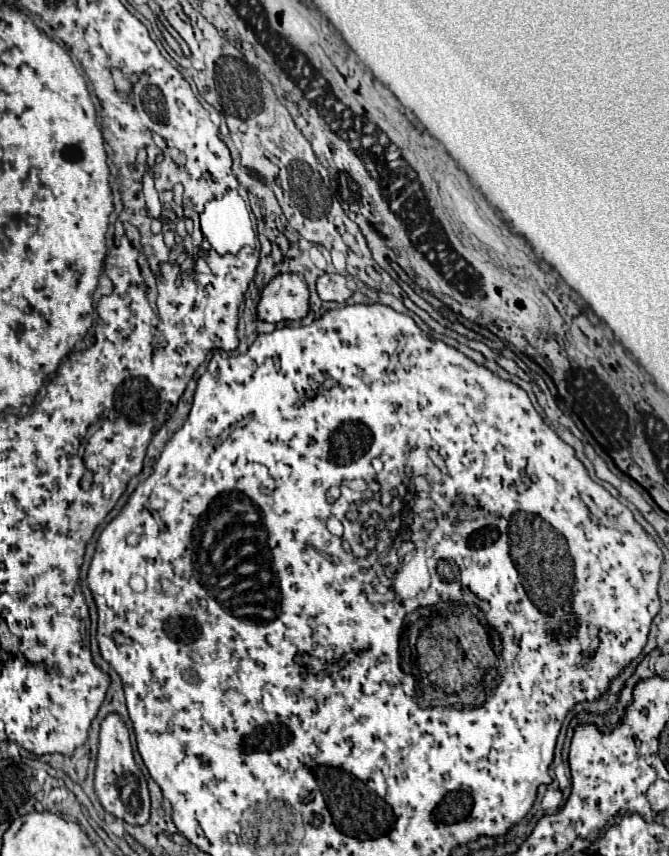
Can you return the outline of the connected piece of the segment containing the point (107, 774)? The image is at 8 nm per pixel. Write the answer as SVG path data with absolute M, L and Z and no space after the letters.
M118 714L104 718L100 726L100 750L96 757L96 794L104 810L132 826L144 826L150 820L150 796L146 780L134 762L130 734Z

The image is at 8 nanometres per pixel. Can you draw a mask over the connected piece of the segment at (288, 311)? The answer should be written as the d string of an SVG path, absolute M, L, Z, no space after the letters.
M278 274L262 290L257 305L258 318L272 324L300 320L308 314L308 296L308 286L300 276Z

